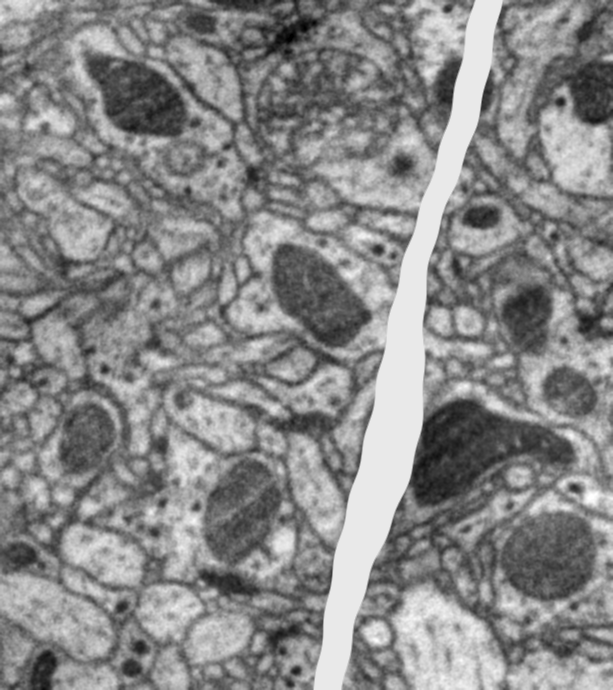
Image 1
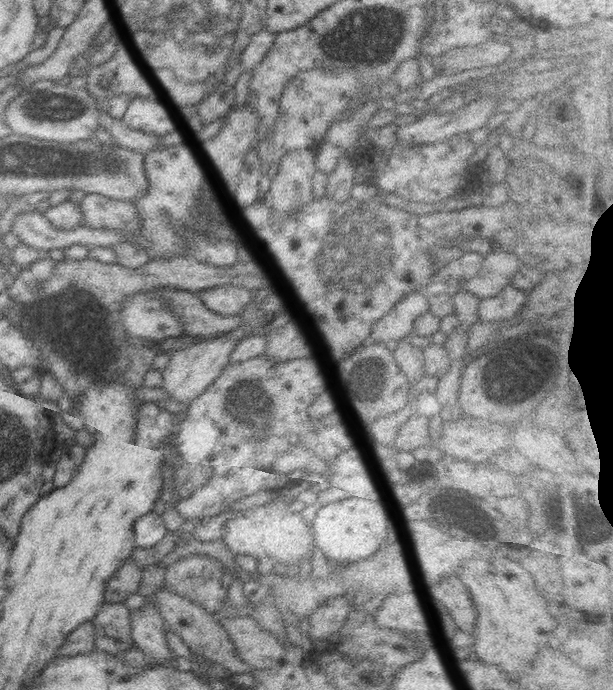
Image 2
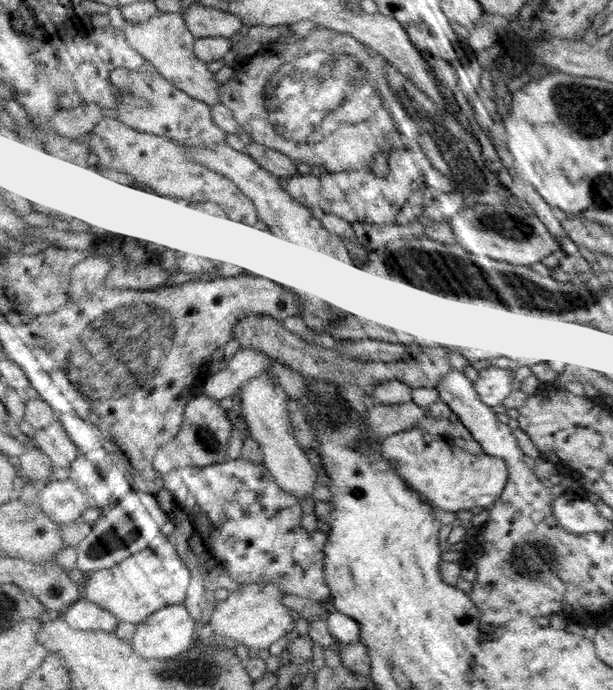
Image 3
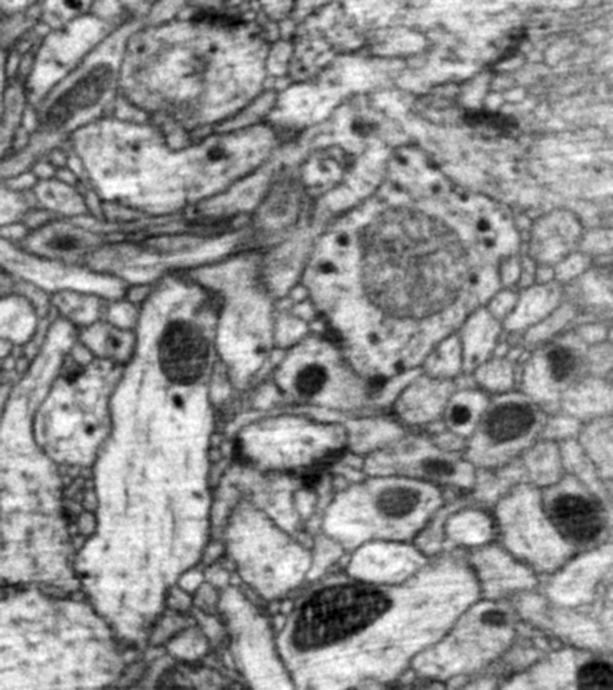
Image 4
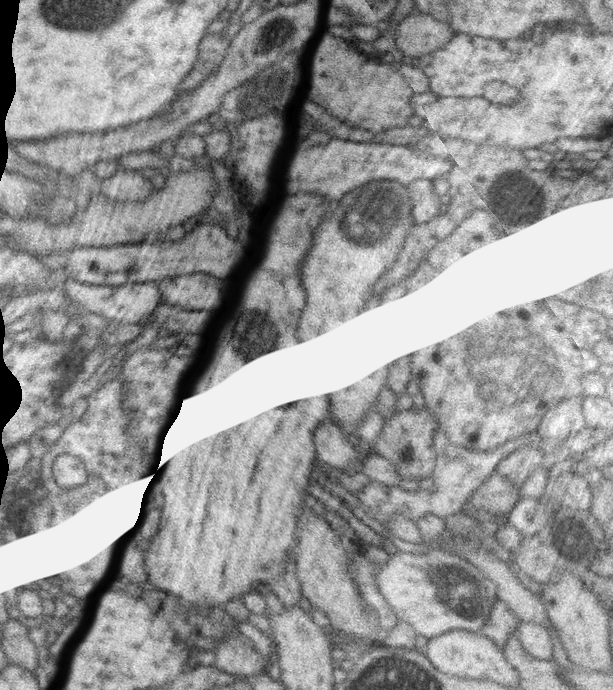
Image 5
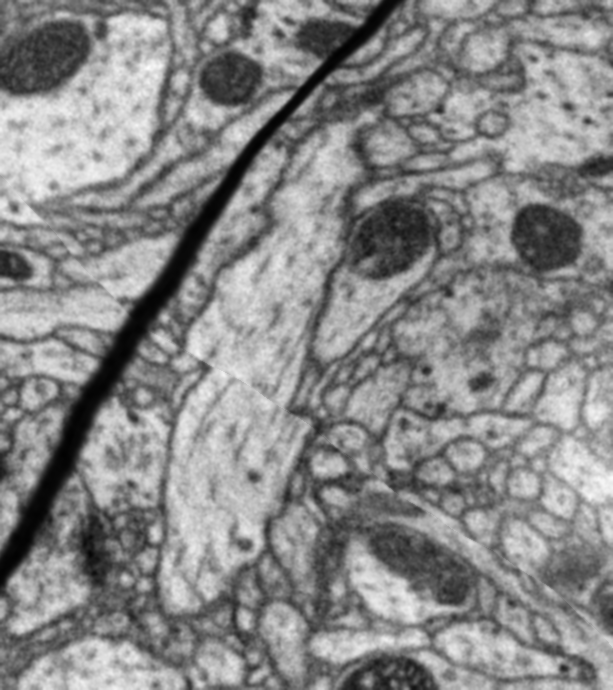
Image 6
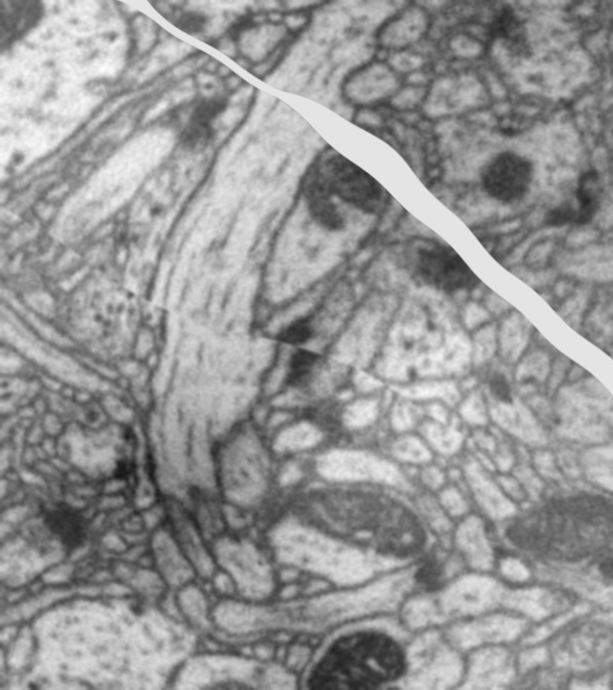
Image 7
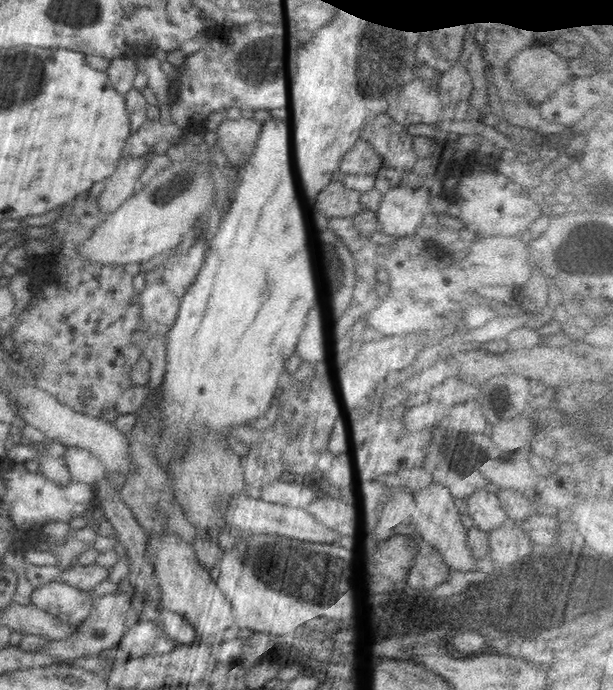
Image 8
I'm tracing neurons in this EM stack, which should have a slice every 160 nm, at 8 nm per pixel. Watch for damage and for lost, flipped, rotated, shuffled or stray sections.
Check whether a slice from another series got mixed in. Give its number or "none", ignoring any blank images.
none

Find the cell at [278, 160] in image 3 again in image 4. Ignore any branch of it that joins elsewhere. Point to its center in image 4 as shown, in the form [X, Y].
[260, 109]

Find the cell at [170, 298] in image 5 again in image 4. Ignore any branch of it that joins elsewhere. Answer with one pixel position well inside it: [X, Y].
[80, 309]

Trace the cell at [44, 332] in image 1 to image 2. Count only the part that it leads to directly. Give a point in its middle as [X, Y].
[397, 325]

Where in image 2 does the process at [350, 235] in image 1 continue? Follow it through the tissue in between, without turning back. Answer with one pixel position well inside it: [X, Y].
[136, 141]

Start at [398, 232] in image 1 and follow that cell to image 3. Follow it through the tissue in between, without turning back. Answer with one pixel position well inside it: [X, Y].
[361, 195]

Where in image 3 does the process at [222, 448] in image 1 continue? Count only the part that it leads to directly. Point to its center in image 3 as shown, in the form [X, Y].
[202, 438]

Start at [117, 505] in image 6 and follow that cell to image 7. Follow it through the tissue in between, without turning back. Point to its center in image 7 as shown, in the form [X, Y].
[96, 454]

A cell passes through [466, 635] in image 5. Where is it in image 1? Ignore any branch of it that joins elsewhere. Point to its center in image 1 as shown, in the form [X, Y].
[165, 610]

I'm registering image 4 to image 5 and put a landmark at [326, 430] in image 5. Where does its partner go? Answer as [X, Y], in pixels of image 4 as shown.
[225, 380]

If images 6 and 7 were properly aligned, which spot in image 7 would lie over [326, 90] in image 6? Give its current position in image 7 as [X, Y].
[293, 33]

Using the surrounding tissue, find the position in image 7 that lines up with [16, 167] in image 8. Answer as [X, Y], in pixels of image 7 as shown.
[17, 108]

